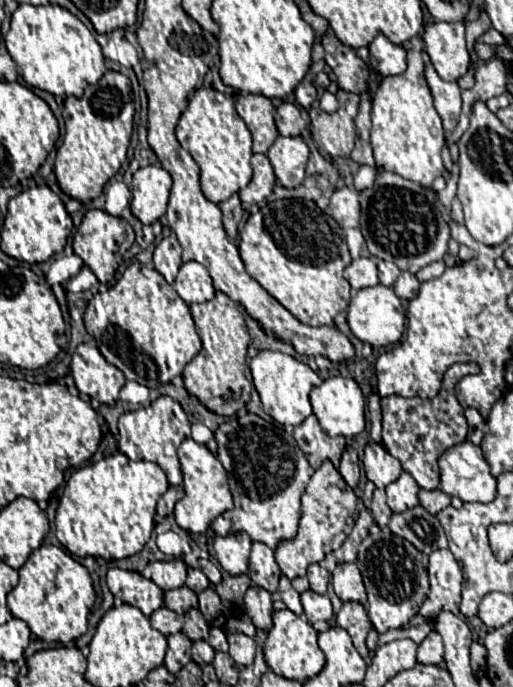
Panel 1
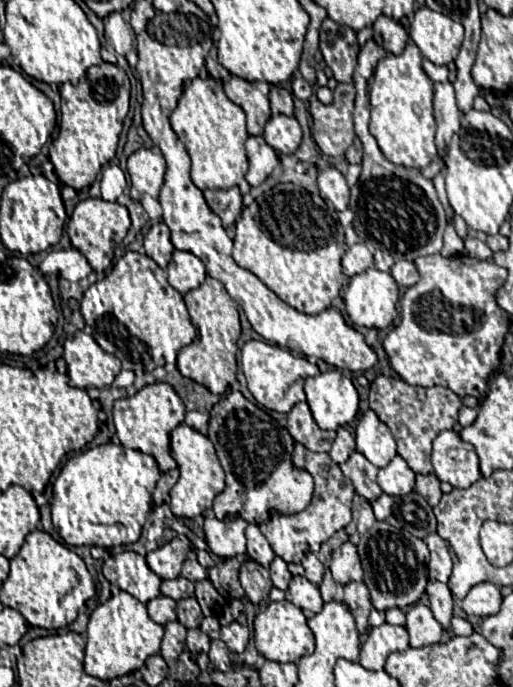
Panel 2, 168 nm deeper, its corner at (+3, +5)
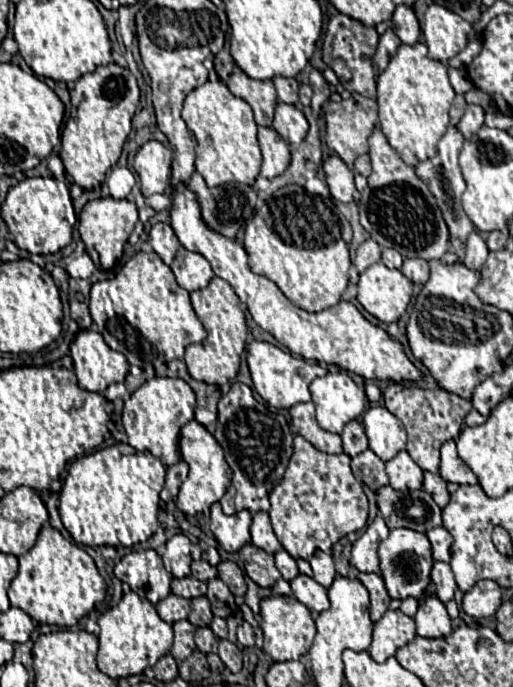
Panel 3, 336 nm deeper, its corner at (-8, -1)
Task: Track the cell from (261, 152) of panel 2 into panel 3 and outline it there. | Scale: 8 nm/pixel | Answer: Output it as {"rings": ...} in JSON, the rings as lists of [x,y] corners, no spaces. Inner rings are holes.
{"rings":[[[259,126],[259,146],[263,154],[263,164],[261,164],[261,176],[265,178],[275,178],[283,174],[291,162],[291,152],[289,144],[279,138],[279,134],[273,128]]]}

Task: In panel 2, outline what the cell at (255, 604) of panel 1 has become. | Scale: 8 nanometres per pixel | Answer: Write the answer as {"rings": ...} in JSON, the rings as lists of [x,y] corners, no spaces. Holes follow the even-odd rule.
{"rings":[[[252,560],[244,562],[240,568],[240,582],[246,592],[246,598],[254,606],[268,602],[268,594],[272,590],[272,580],[270,580],[270,574],[266,568],[262,568],[260,564],[256,564]]]}

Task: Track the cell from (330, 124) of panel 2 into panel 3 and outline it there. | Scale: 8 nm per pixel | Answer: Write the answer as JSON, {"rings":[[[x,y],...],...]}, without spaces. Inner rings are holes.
{"rings":[[[351,94],[351,98],[341,100],[341,102],[327,102],[323,106],[325,122],[327,122],[327,132],[325,132],[325,142],[329,148],[333,148],[341,160],[347,166],[353,166],[355,158],[361,154],[367,154],[367,138],[371,136],[373,128],[377,126],[377,102],[371,98],[365,98],[361,94]]]}

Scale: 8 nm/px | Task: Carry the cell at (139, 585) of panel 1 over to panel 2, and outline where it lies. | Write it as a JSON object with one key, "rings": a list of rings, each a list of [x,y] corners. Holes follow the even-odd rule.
{"rings":[[[122,552],[110,556],[102,572],[110,584],[116,584],[120,590],[132,594],[142,604],[160,596],[162,580],[148,568],[144,556],[136,552]]]}

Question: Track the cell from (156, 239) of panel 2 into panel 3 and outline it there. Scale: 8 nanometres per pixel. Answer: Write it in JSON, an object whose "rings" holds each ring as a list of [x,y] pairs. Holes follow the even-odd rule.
{"rings":[[[165,222],[153,224],[153,228],[149,230],[149,244],[161,256],[161,260],[165,264],[171,264],[173,262],[179,246],[181,246],[181,242],[175,236],[173,228],[169,224],[165,224]]]}

